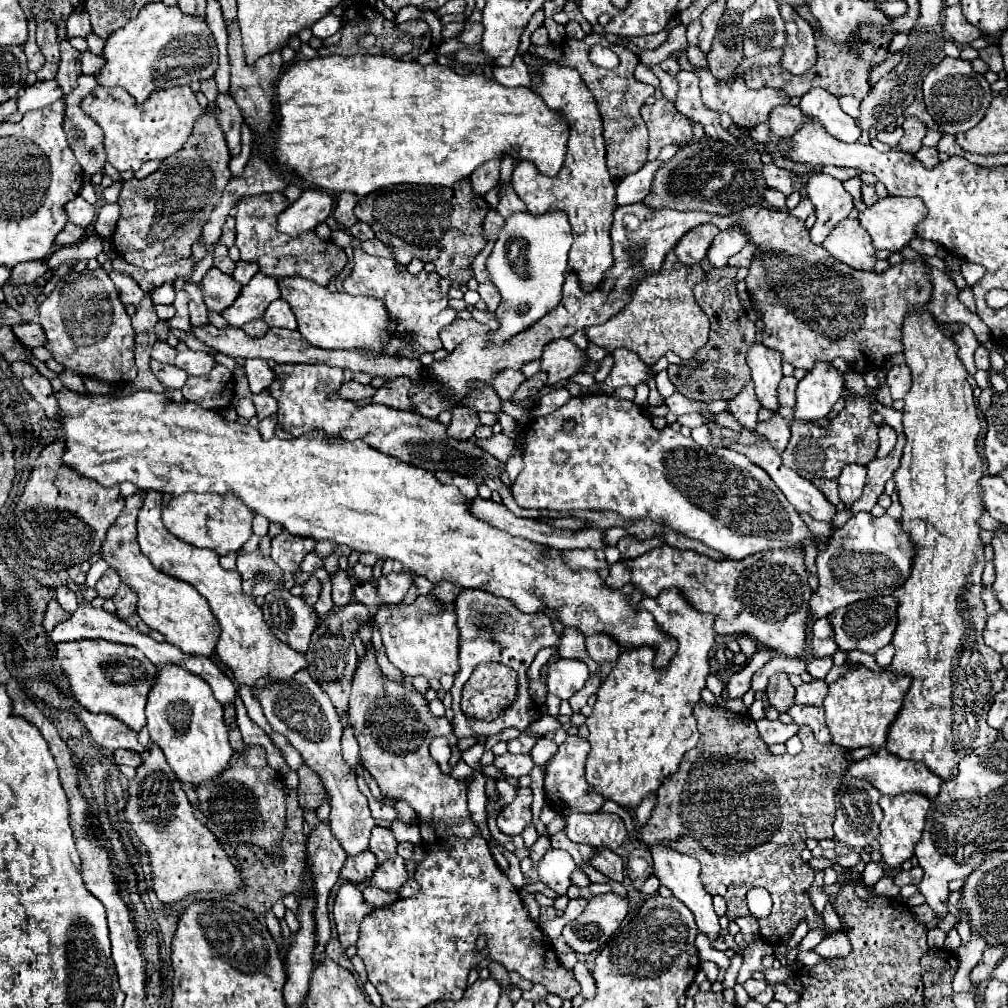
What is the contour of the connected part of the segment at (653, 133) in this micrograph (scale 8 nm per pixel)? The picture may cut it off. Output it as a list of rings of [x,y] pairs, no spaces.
[[[665,98],[655,104],[643,104],[641,116],[649,128],[649,160],[655,160],[659,150],[667,144],[687,144],[693,140],[691,124],[681,116],[671,102]]]

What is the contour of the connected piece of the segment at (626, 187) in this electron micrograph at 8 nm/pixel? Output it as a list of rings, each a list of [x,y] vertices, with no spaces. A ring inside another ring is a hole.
[[[647,162],[643,166],[643,170],[639,170],[637,174],[629,174],[625,178],[621,178],[617,182],[617,192],[615,192],[615,202],[619,206],[625,204],[635,204],[641,202],[645,198],[645,194],[649,194],[651,190],[651,182],[653,182],[653,174],[655,170],[661,166],[661,162]]]

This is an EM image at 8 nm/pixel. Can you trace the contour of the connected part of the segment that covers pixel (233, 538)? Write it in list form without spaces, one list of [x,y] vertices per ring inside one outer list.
[[[181,494],[181,498],[171,498],[163,506],[163,522],[177,538],[197,548],[211,548],[219,556],[243,548],[253,536],[251,520],[251,510],[245,510],[237,498],[217,498],[217,494]]]

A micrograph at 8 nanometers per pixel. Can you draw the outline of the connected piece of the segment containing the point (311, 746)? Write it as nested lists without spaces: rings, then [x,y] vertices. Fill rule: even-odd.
[[[299,670],[293,678],[283,682],[259,678],[255,686],[251,686],[251,692],[261,704],[271,728],[283,734],[297,748],[303,760],[321,776],[323,786],[331,796],[331,832],[341,842],[343,850],[347,854],[359,854],[361,850],[365,850],[369,846],[369,834],[375,826],[375,820],[371,816],[367,796],[359,792],[349,766],[341,758],[341,724],[329,696],[309,676],[307,670]]]

